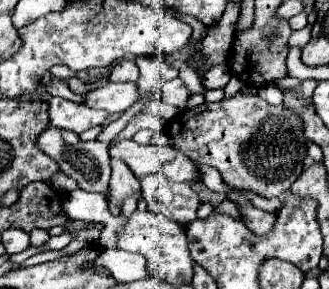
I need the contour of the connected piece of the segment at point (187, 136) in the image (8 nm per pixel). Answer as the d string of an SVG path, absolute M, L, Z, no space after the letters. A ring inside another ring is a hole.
M240 92L234 98L220 100L220 102L204 102L202 106L196 106L194 110L182 110L168 122L168 134L170 140L178 150L182 150L188 158L192 158L198 164L214 166L224 184L238 188L238 190L250 190L262 198L276 198L290 190L290 186L298 180L302 172L302 160L306 158L306 138L304 138L304 124L300 118L294 118L292 112L288 112L282 104L270 106L266 100L262 100L258 94Z

